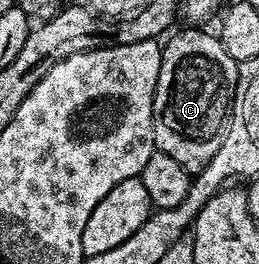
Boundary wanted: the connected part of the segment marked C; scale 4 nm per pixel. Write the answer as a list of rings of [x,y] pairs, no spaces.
[[[200,28],[189,30],[192,30],[189,34],[180,34],[177,38],[169,37],[169,42],[163,43],[158,84],[152,105],[152,131],[159,153],[174,156],[174,160],[178,160],[178,164],[182,164],[182,168],[190,172],[199,172],[206,164],[210,164],[214,152],[222,148],[224,137],[228,134],[232,99],[236,96],[240,68],[215,33],[203,34],[200,31],[203,29]]]

